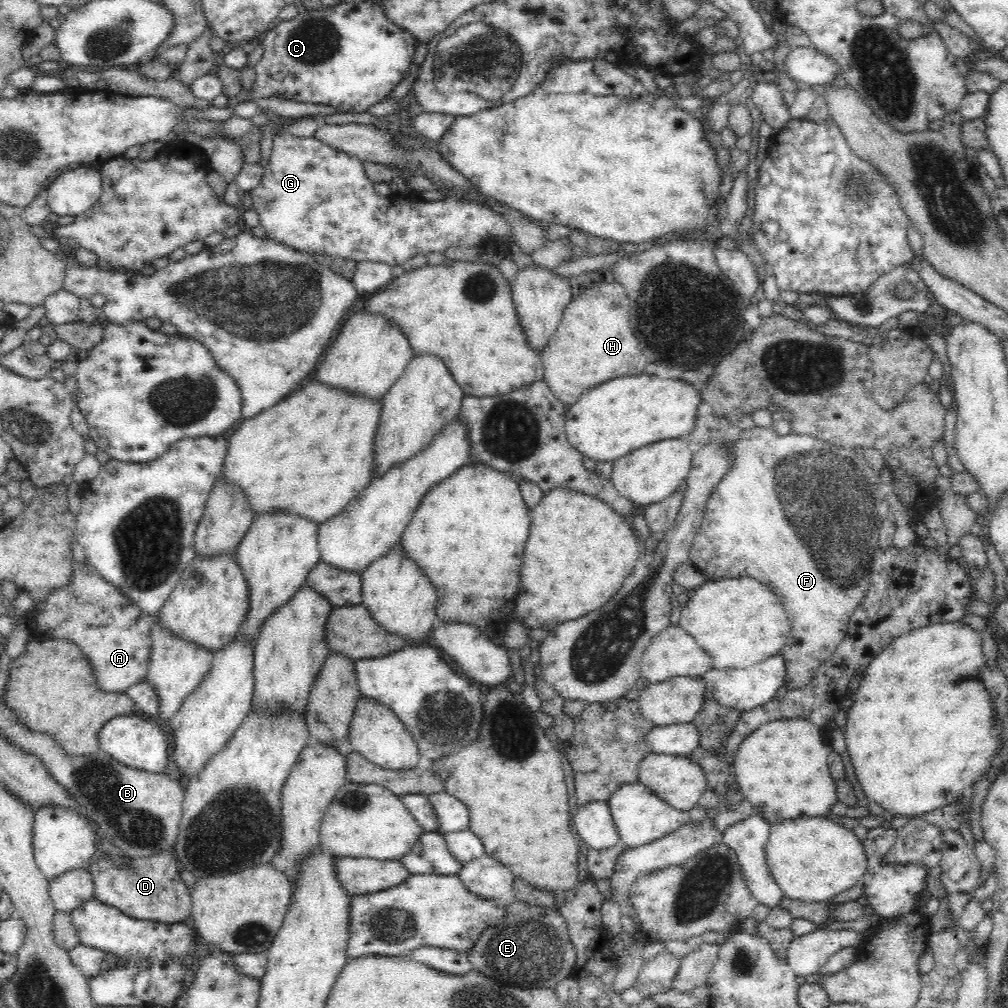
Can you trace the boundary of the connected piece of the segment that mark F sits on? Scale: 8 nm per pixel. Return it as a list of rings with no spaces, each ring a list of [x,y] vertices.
[[[755,426],[748,430],[736,431],[723,441],[726,441],[726,453],[732,457],[732,466],[722,476],[722,480],[712,488],[712,492],[709,492],[700,528],[698,528],[694,542],[690,547],[689,563],[694,565],[707,580],[741,576],[752,577],[766,585],[780,598],[780,602],[784,604],[785,611],[788,612],[787,615],[791,620],[788,646],[784,646],[784,650],[782,650],[784,666],[786,667],[785,685],[788,690],[800,688],[810,682],[816,669],[830,658],[832,652],[842,642],[850,616],[868,590],[871,562],[876,549],[878,549],[879,530],[883,520],[890,514],[889,501],[883,498],[888,489],[881,484],[880,471],[876,472],[876,467],[870,466],[864,459],[862,451],[856,451],[855,447],[839,447],[814,436],[794,434],[793,432],[785,436],[778,435],[772,426]]]

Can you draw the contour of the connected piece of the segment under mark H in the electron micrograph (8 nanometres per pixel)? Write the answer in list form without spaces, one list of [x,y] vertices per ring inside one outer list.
[[[618,282],[584,290],[563,312],[550,342],[540,352],[542,380],[560,402],[574,404],[589,388],[619,376],[644,373],[649,364],[629,322],[631,301]]]

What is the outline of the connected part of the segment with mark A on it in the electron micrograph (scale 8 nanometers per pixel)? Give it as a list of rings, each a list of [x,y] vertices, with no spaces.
[[[73,559],[72,578],[68,584],[48,592],[48,596],[44,596],[41,602],[34,601],[34,608],[26,612],[24,618],[28,621],[34,620],[36,623],[36,628],[32,630],[30,636],[36,641],[64,639],[77,644],[88,657],[90,667],[94,671],[94,681],[104,693],[124,693],[132,685],[144,682],[151,655],[151,630],[155,624],[155,617],[140,611],[126,595],[122,595],[120,590],[106,582],[86,560]]]

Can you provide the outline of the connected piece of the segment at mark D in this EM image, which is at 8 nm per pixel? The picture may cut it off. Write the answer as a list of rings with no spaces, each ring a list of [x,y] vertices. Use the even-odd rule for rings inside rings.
[[[169,850],[152,852],[150,856],[144,858],[130,859],[129,865],[123,869],[116,867],[112,859],[99,859],[89,868],[89,873],[94,883],[93,898],[104,905],[117,908],[126,916],[138,920],[157,920],[166,924],[184,922],[191,916],[191,893],[182,883],[179,862]]]

